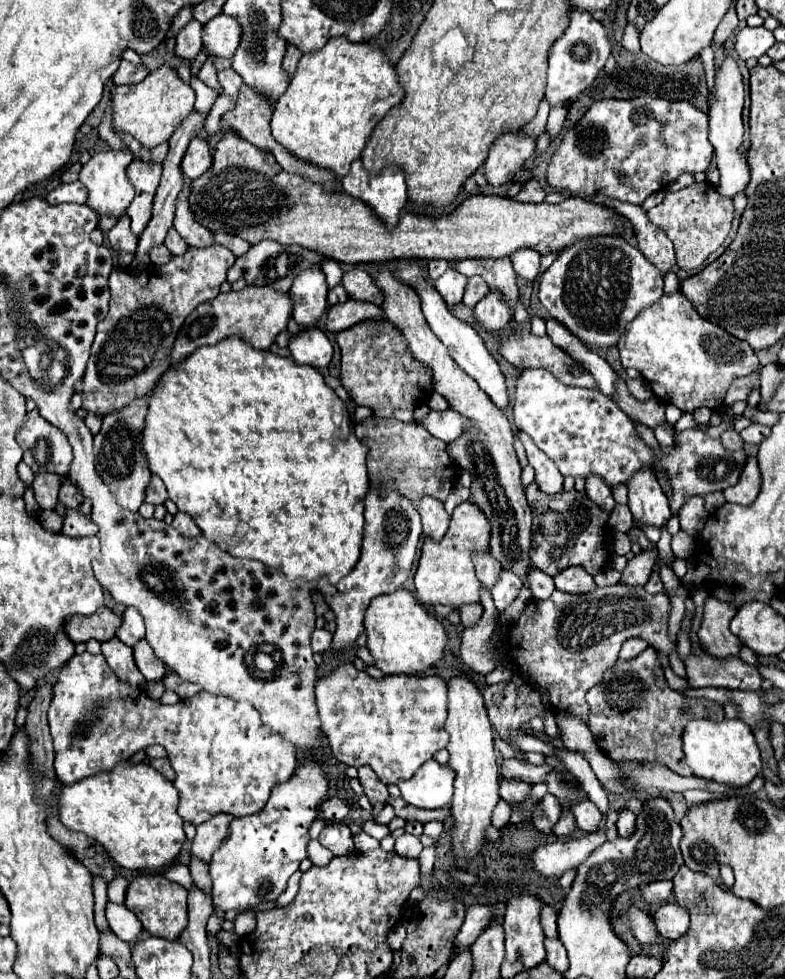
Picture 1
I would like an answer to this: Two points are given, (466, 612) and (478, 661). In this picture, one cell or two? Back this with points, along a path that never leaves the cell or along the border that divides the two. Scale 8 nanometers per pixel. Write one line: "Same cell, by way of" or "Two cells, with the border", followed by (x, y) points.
Two cells, with the border (462, 629), (471, 628), (478, 625), (478, 622), (481, 620), (481, 617), (484, 613), (484, 607), (480, 604)

